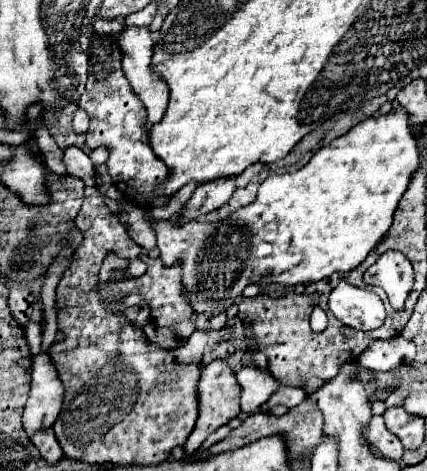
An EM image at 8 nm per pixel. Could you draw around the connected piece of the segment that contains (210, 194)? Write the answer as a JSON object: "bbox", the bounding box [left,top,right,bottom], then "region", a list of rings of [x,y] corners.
{"bbox":[178,177,236,223],"region":[[[236,177],[214,179],[214,181],[198,185],[194,195],[190,197],[190,201],[184,207],[182,217],[178,217],[178,221],[188,223],[192,219],[198,219],[198,217],[206,215],[212,209],[222,207],[232,197],[234,189],[236,189]]]}

